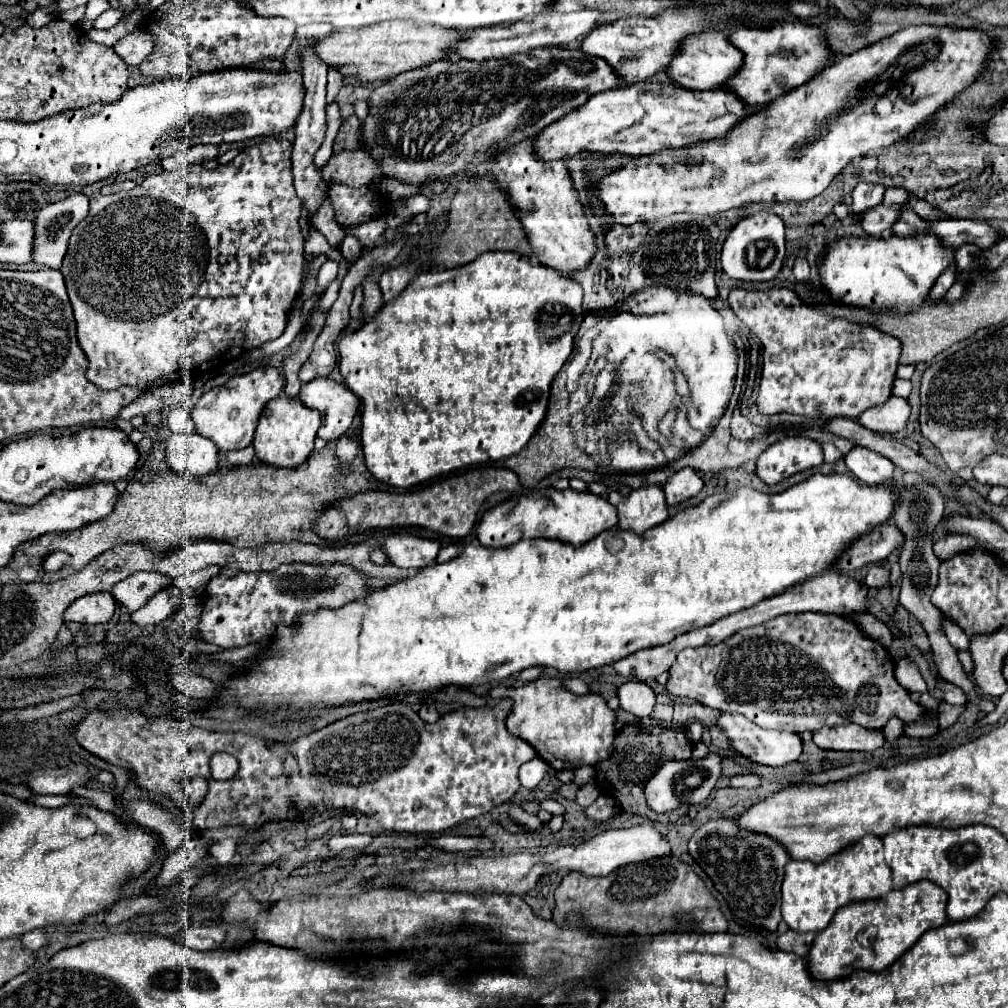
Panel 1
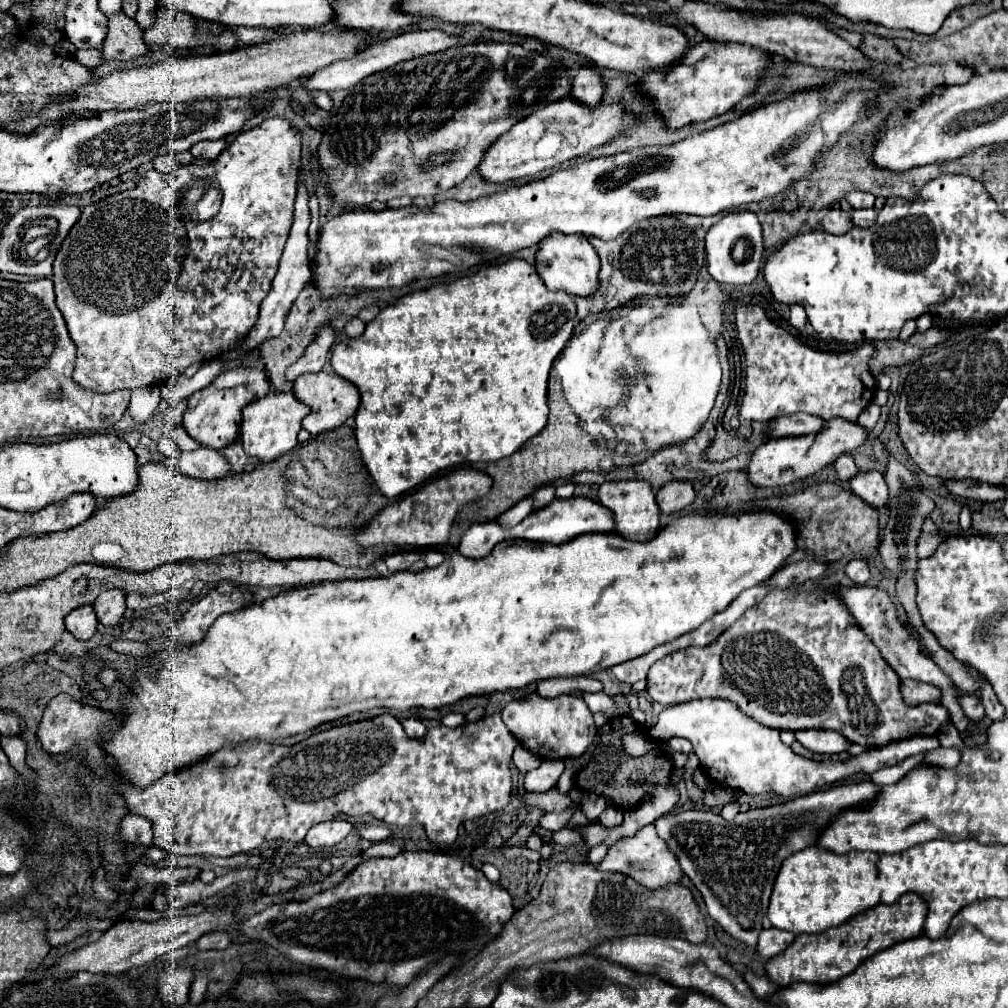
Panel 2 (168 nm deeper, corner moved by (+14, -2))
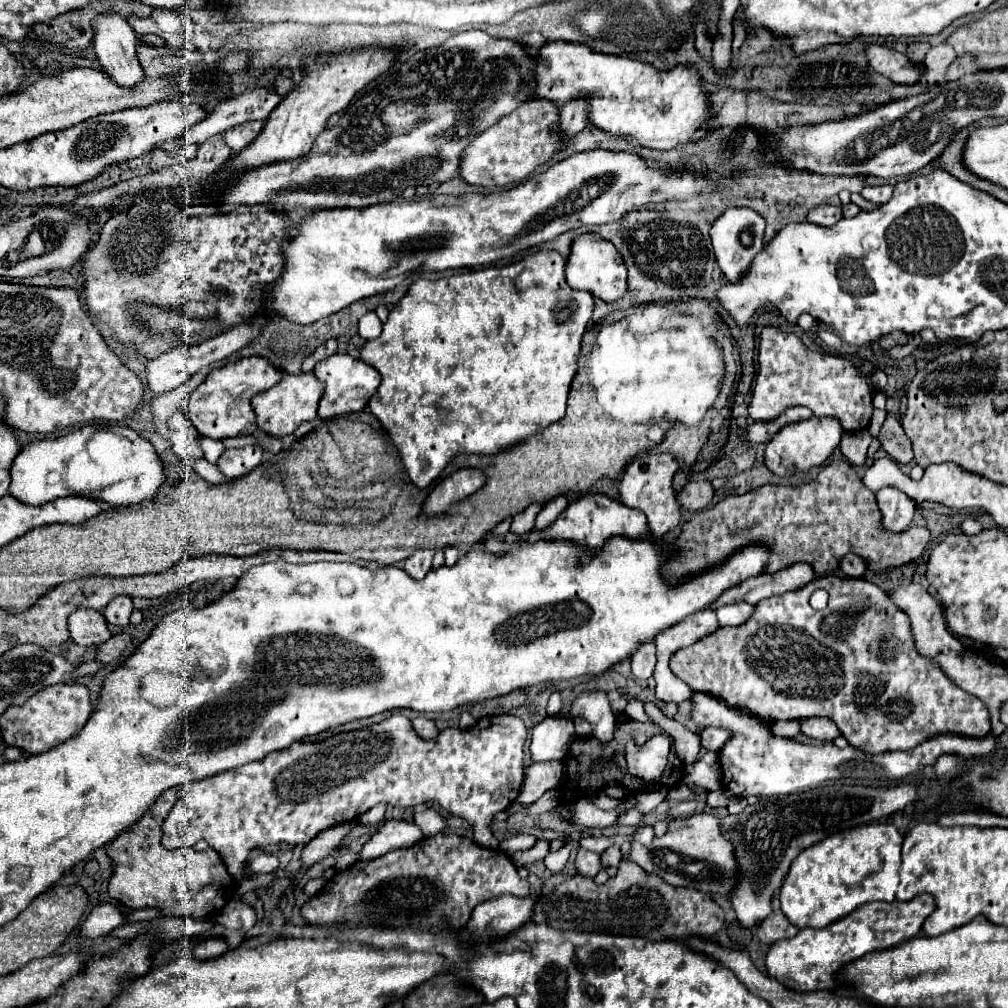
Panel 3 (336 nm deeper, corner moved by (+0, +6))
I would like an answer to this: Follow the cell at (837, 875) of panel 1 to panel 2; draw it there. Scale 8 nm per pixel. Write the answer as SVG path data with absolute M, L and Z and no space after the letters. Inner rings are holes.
M807 847L799 853L787 857L775 879L769 921L773 927L801 933L821 933L835 927L853 915L875 907L879 903L877 889L877 863L879 855L869 851L853 851L847 855L835 855L821 851L817 847Z

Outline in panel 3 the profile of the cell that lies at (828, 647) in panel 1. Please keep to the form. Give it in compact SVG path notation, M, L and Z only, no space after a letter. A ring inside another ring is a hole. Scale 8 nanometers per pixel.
M825 575L809 581L797 591L763 599L755 605L755 613L743 625L737 625L735 629L719 627L701 641L675 651L669 659L669 667L693 691L723 699L731 707L749 709L749 713L761 721L775 723L779 719L805 719L813 715L827 717L839 727L849 745L873 755L907 751L937 735L955 733L981 739L991 731L987 705L975 695L967 695L939 671L931 659L917 653L907 613L903 613L885 591L865 579ZM815 589L825 589L829 593L829 605L823 611L815 611L809 605L809 597Z

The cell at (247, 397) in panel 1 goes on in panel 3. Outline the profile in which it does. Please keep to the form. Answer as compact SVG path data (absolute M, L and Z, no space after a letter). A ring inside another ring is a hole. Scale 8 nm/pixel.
M245 357L233 363L227 363L221 369L213 369L207 379L189 393L187 397L187 419L189 423L209 439L227 439L251 435L257 429L255 413L251 407L251 397L271 389L281 381L281 371L265 357Z

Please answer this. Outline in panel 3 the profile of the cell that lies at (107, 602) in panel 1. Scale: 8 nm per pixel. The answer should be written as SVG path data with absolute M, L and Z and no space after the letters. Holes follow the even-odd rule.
M77 609L69 617L69 631L77 645L101 645L111 639L103 613L95 609Z

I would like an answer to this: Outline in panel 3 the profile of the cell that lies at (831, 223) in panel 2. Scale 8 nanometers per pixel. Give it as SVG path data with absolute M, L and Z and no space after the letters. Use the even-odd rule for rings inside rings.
M819 205L815 209L811 209L811 213L807 213L807 221L815 223L815 225L823 225L823 227L831 227L841 219L841 209L833 207L833 205Z

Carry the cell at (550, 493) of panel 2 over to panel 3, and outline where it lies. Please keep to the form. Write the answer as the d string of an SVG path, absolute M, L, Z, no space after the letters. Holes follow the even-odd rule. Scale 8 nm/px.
M529 505L523 513L517 513L513 517L509 531L515 533L515 535L523 535L523 533L531 531L533 529L533 523L535 523L535 517L537 517L539 511L541 511L541 505Z

